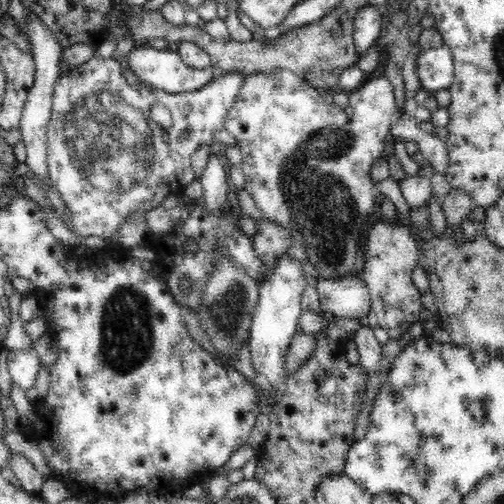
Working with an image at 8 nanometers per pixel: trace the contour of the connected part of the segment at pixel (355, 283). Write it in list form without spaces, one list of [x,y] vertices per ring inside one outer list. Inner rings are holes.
[[[346,275],[335,279],[319,279],[315,286],[320,297],[320,313],[328,311],[334,317],[362,319],[371,314],[371,296],[366,281],[359,275]]]

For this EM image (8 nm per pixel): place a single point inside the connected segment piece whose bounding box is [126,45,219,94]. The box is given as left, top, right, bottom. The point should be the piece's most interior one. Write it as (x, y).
(164, 70)

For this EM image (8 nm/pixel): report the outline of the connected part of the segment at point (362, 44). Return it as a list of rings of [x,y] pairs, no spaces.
[[[366,6],[362,8],[353,23],[353,37],[358,60],[365,56],[368,49],[378,38],[382,30],[382,12],[380,7]]]

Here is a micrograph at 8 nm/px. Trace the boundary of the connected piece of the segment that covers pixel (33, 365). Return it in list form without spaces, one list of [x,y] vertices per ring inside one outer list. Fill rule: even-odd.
[[[34,346],[30,350],[9,350],[7,364],[13,384],[25,391],[30,390],[36,382],[40,362]]]

